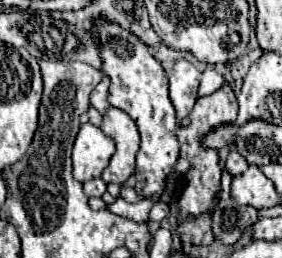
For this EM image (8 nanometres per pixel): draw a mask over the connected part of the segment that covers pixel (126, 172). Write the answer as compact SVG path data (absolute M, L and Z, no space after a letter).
M108 107L100 129L116 143L116 153L102 173L106 183L124 183L136 171L136 153L140 147L140 135L134 119L122 109Z

